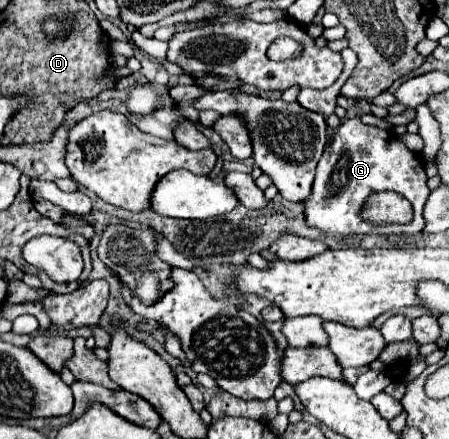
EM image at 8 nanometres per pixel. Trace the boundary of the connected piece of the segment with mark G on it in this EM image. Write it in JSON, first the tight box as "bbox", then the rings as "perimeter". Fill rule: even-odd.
{"bbox":[303,116,429,238],"perimeter":[[[359,116],[345,120],[333,142],[325,148],[323,158],[317,164],[317,174],[311,186],[311,196],[303,200],[303,218],[311,228],[317,228],[325,234],[335,234],[339,238],[351,236],[371,236],[371,234],[417,234],[423,230],[423,206],[429,196],[427,174],[421,162],[421,156],[407,150],[399,138],[361,122]],[[377,190],[393,190],[403,194],[415,210],[415,216],[405,226],[369,226],[359,218],[363,200]]]}

